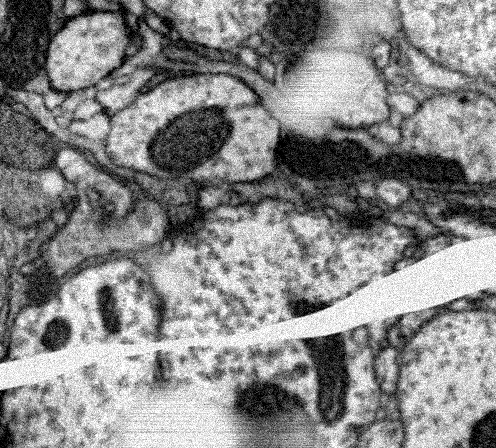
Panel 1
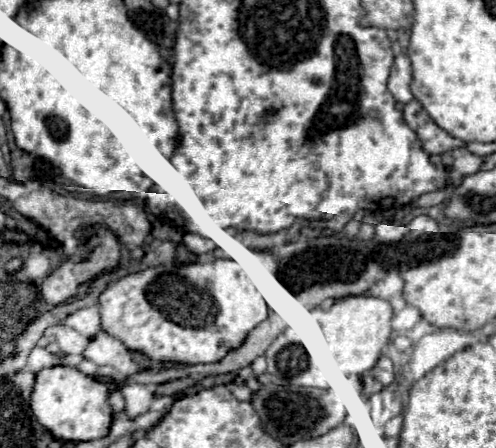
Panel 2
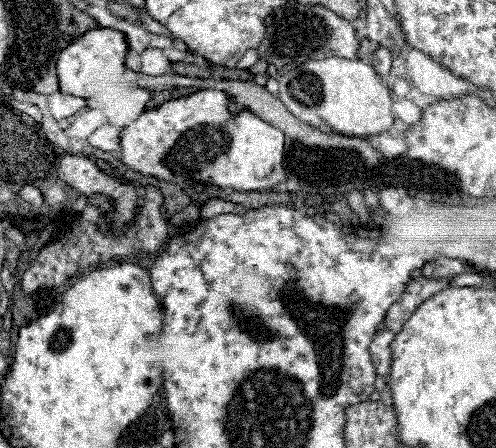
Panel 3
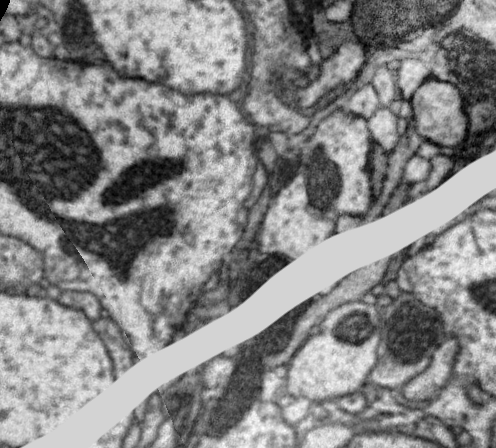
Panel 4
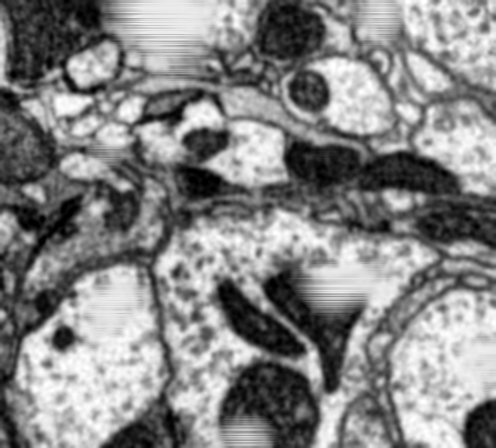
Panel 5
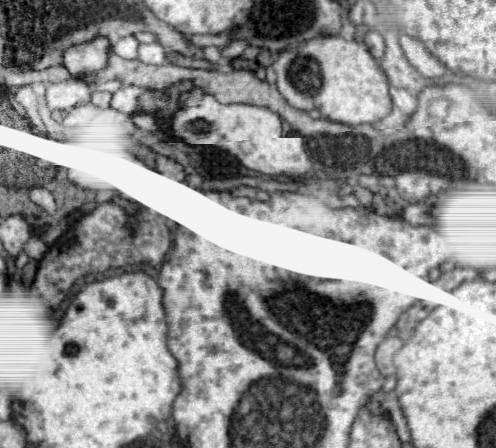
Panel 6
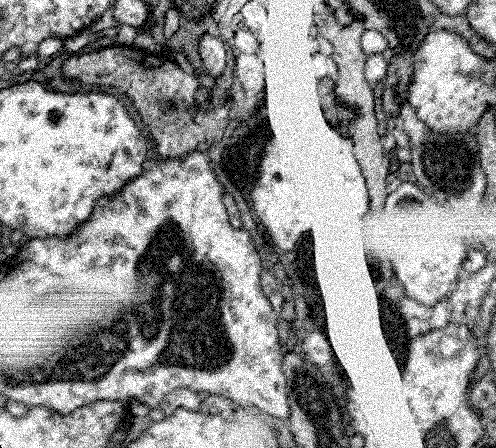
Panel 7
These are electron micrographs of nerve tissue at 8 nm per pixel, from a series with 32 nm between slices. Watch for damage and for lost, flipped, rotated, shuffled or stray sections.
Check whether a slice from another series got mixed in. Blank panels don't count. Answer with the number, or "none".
none

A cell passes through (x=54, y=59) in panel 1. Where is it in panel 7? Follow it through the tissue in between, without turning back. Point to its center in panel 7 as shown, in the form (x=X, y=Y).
(x=343, y=11)

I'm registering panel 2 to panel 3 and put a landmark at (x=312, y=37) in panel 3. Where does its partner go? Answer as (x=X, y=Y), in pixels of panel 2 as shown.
(x=303, y=409)

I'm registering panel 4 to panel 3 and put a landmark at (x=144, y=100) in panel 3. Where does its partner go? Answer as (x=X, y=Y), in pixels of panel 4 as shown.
(x=385, y=145)

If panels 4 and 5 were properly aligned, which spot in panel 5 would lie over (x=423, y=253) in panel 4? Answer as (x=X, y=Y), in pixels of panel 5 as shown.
(x=212, y=52)

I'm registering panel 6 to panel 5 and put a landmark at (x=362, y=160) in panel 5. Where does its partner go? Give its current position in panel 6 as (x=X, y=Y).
(x=378, y=146)

